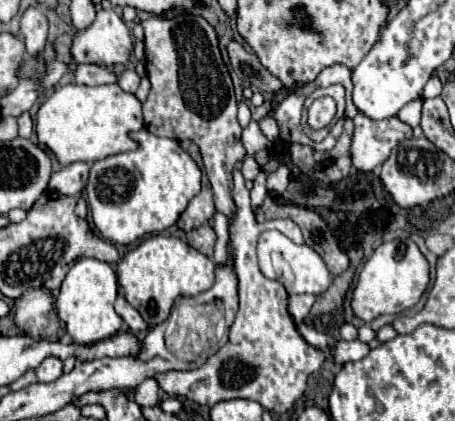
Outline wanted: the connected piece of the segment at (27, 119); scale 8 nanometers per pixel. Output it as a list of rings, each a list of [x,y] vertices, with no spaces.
[[[28,111],[24,112],[23,116],[17,118],[17,120],[19,120],[19,136],[29,138],[33,133],[33,120],[30,113]]]

